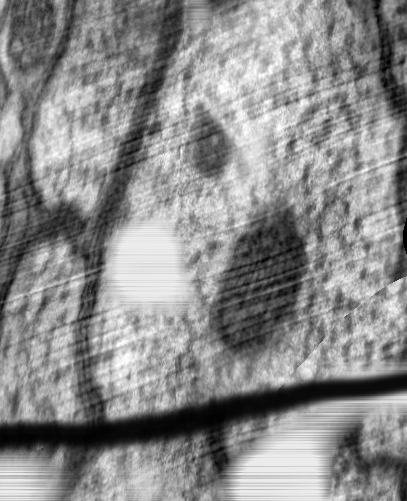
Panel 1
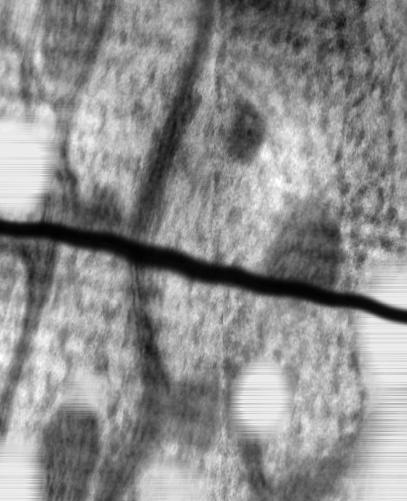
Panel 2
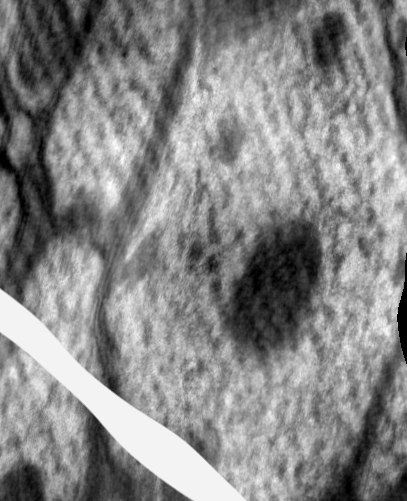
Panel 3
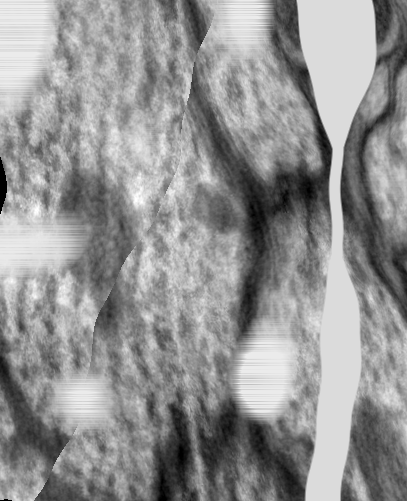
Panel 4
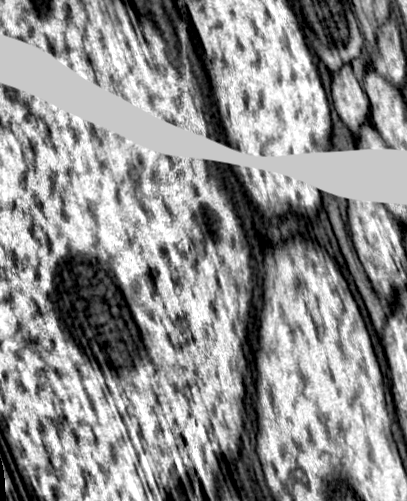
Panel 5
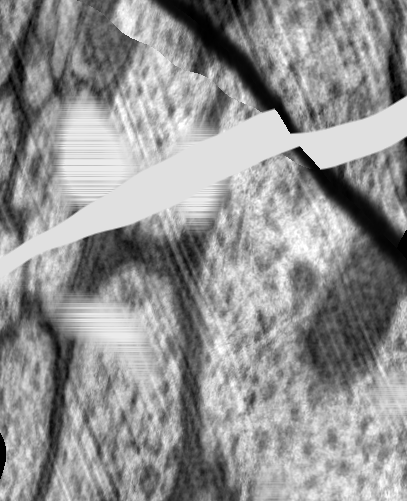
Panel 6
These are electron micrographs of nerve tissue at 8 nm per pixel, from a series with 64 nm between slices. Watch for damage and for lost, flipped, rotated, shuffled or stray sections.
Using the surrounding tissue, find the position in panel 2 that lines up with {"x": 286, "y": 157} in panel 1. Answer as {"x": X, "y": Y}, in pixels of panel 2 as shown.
{"x": 319, "y": 138}

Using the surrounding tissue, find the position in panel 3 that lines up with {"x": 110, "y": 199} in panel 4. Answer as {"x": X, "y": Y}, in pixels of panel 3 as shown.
{"x": 267, "y": 267}

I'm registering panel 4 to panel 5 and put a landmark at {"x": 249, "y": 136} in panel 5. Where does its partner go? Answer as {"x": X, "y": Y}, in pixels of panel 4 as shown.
{"x": 236, "y": 132}

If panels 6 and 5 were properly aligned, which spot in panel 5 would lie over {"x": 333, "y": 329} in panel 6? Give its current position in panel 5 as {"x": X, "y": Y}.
{"x": 116, "y": 335}

